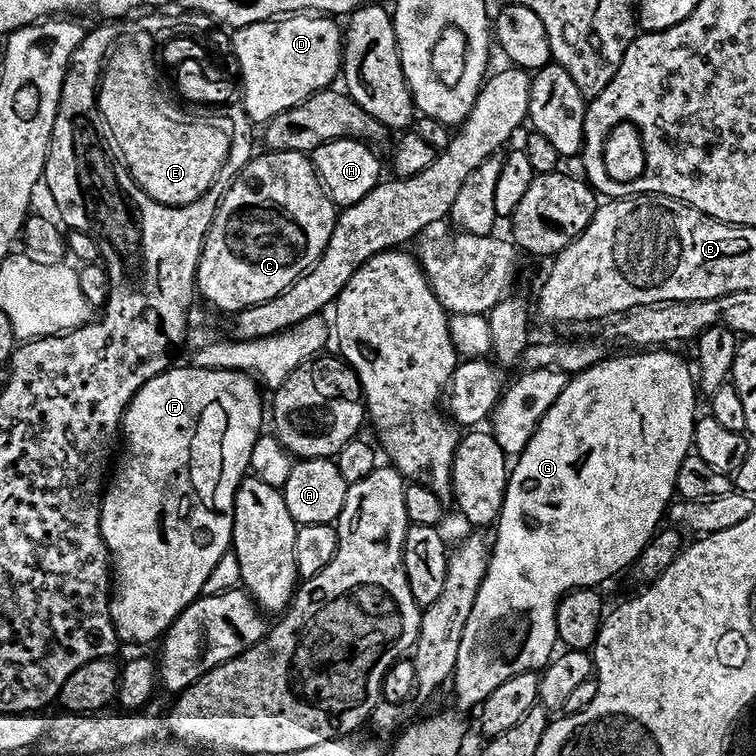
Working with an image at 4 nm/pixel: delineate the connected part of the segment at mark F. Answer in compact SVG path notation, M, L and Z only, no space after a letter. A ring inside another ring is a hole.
M169 366L162 374L150 378L134 394L134 398L124 411L122 421L122 444L124 453L120 456L120 469L111 473L100 498L100 529L104 545L108 547L110 557L110 599L108 609L116 635L121 641L129 640L132 644L144 644L147 640L159 637L172 624L177 614L196 599L204 591L206 578L210 578L210 570L214 570L218 558L229 551L232 543L232 523L234 522L234 498L236 491L245 476L249 475L250 450L254 450L254 442L262 435L260 423L265 423L266 408L260 405L262 388L249 373L243 370L210 370L209 368L176 368Z

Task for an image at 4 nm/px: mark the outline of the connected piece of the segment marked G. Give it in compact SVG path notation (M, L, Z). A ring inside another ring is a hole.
M636 350L631 353L633 356L616 356L613 360L605 358L600 363L590 366L585 372L575 373L562 390L562 394L558 394L554 406L550 406L550 410L546 410L546 414L538 422L526 450L522 450L522 454L515 457L508 474L500 518L494 525L496 541L491 541L488 568L485 570L485 576L481 578L473 609L470 610L465 630L462 631L462 638L458 643L456 668L450 677L450 685L452 684L453 690L456 691L458 707L475 709L483 704L490 690L502 686L506 678L543 669L558 648L556 607L560 597L574 591L575 588L596 588L603 580L618 575L623 568L625 571L636 561L638 554L661 527L668 506L674 499L678 466L682 466L684 459L693 451L692 431L698 419L698 412L695 412L698 388L694 383L693 369L691 367L688 369L687 362L672 352L675 351Z

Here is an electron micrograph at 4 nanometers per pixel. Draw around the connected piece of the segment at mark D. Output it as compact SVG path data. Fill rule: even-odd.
M285 14L279 18L270 20L259 20L253 24L247 24L241 28L235 29L230 36L230 47L232 53L236 55L236 61L240 67L240 75L238 77L242 85L242 107L248 119L253 125L260 126L265 122L273 120L278 114L282 114L282 110L290 110L290 106L294 106L298 102L302 102L306 98L310 98L310 94L321 92L326 87L333 83L332 79L339 77L342 72L342 28L341 25L336 25L331 15L328 14Z

